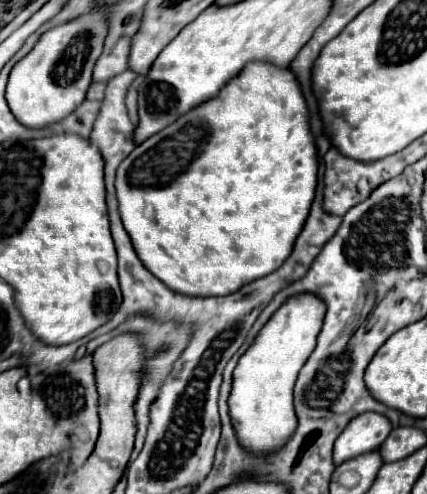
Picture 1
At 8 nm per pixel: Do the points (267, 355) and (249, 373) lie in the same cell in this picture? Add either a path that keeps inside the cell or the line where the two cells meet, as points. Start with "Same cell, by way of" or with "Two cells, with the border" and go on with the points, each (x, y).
Same cell, by way of (258, 370)

